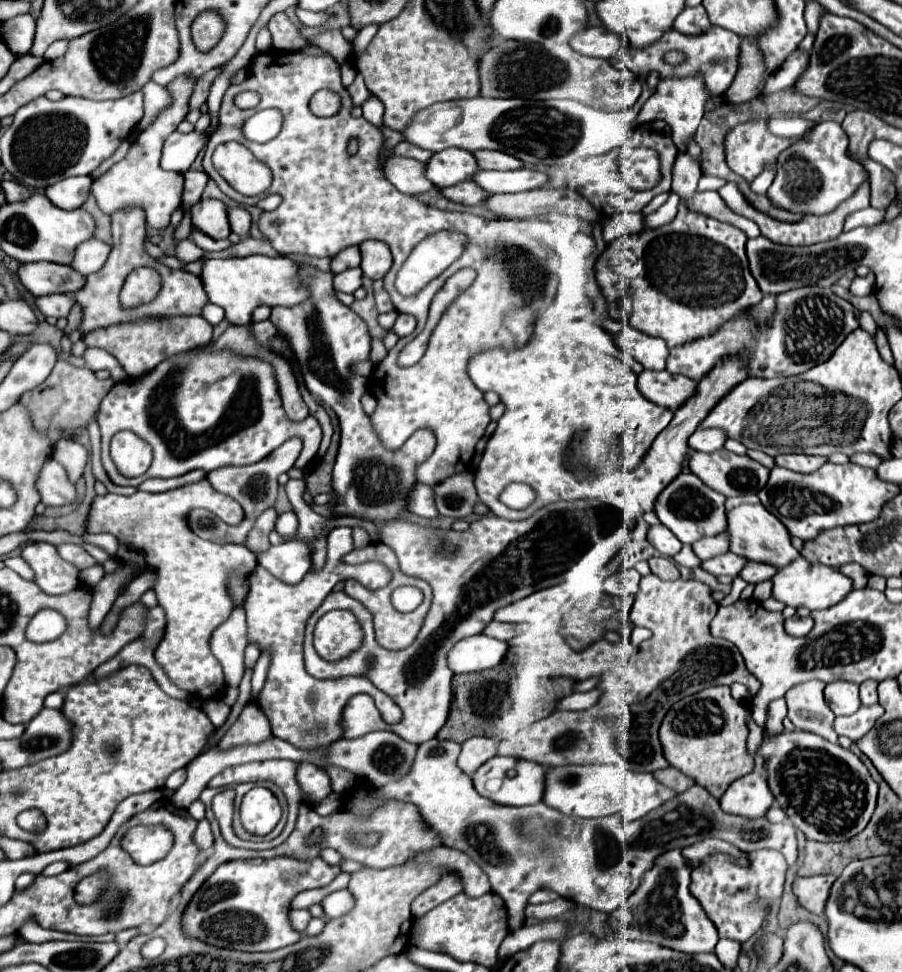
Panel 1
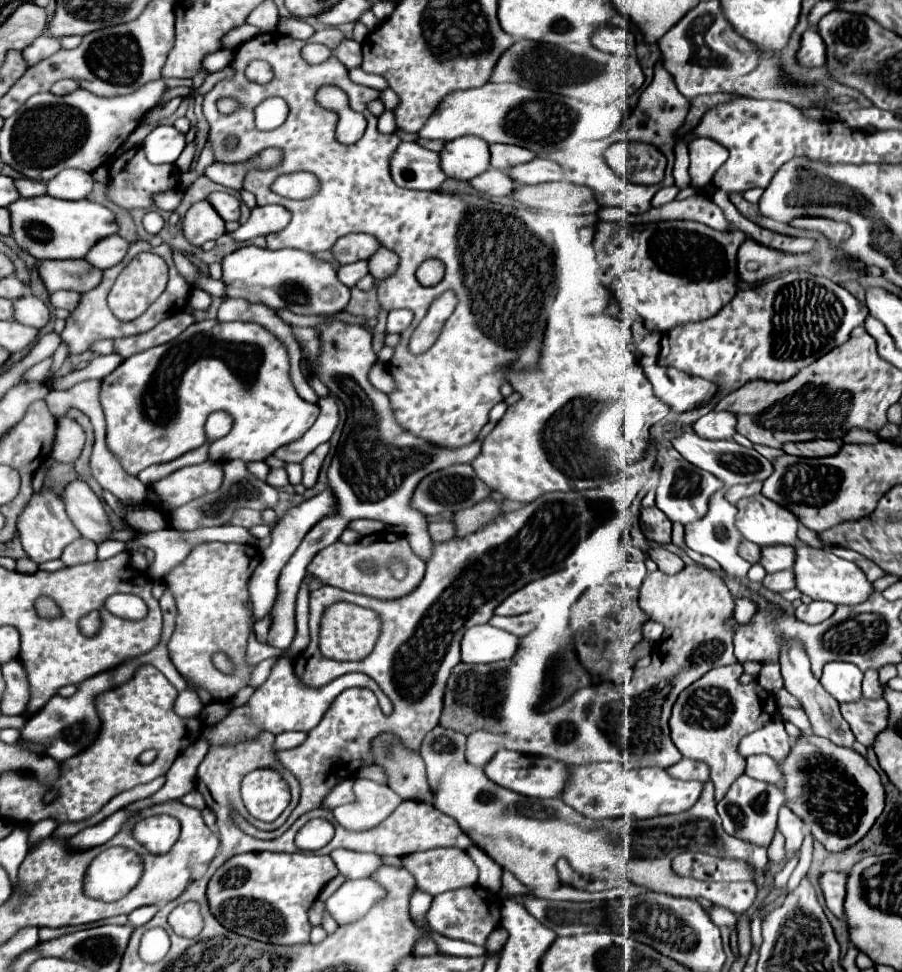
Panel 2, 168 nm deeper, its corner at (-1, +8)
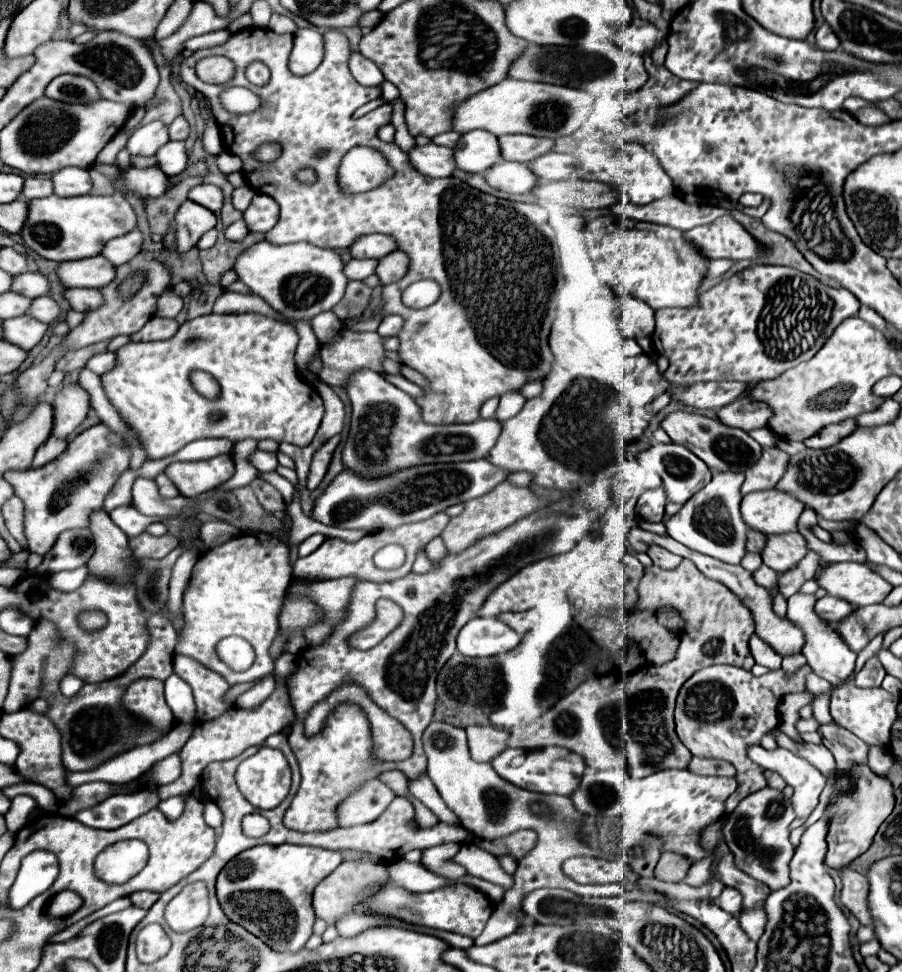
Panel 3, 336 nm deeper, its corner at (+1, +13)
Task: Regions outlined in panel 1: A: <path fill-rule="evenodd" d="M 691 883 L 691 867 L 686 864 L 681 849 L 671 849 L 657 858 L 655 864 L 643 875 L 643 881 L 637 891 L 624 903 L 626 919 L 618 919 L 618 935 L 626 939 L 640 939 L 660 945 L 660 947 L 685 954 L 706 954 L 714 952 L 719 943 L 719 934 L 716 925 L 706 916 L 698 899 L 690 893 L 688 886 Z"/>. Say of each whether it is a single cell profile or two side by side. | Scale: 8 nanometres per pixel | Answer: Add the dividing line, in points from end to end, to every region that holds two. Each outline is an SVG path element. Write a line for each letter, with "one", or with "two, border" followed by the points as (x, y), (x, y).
A: one

